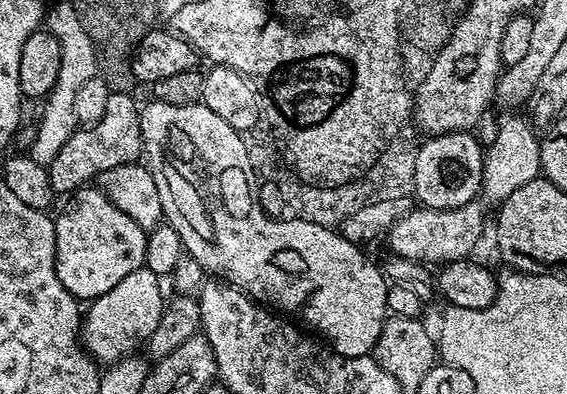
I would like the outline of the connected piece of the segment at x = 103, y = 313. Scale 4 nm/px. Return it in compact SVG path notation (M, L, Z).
M147 267L138 268L129 278L117 282L109 294L90 301L86 309L81 340L88 352L100 365L110 366L118 363L123 357L132 355L138 344L146 345L158 320L162 317L165 297L159 289L160 277L153 275Z

